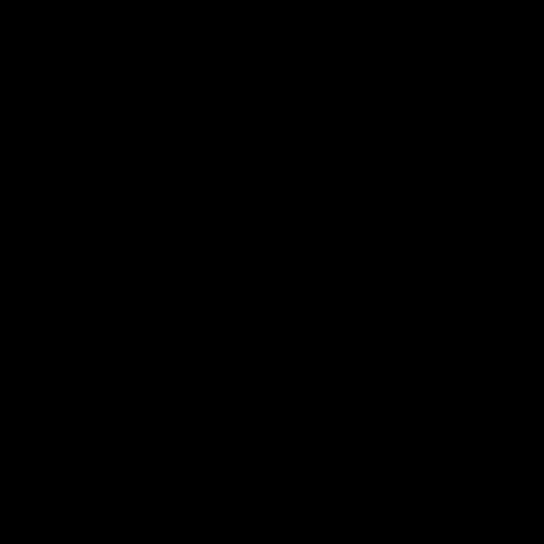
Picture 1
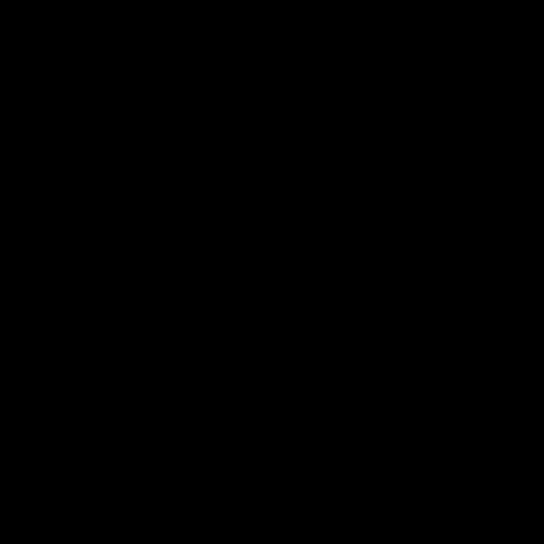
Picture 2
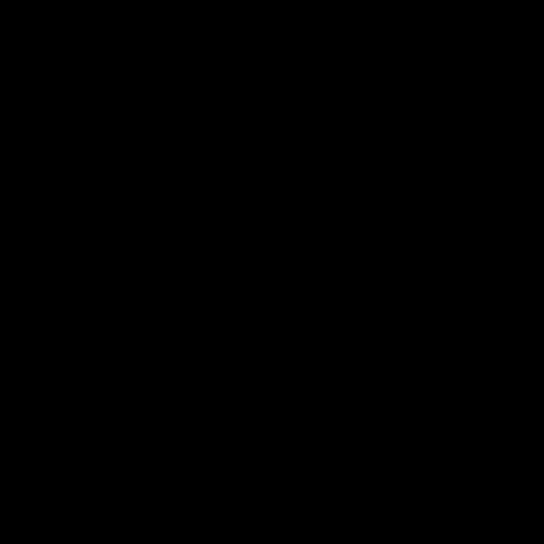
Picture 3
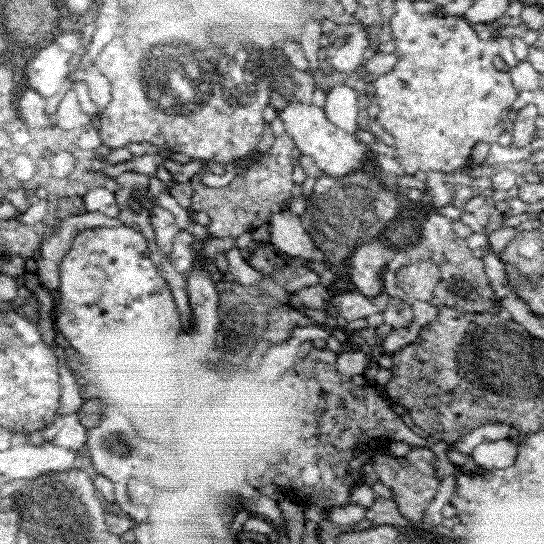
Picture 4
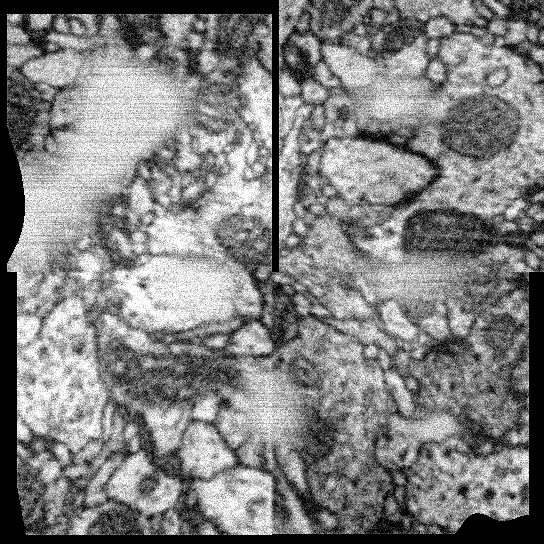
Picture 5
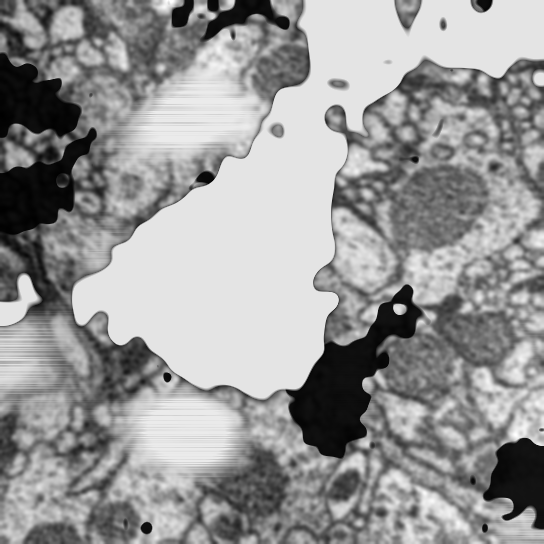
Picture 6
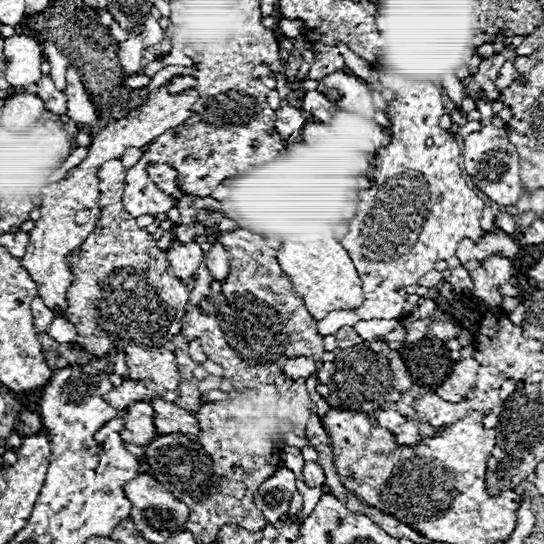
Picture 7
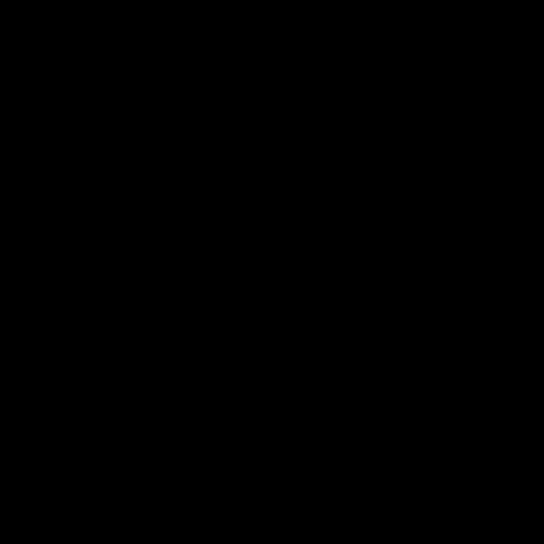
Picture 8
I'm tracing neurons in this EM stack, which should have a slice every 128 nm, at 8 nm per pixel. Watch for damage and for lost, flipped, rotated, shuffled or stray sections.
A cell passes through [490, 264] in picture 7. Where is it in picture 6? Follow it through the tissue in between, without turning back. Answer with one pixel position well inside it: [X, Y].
[542, 262]

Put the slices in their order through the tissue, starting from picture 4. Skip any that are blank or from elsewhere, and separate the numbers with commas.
4, 5, 6, 7

